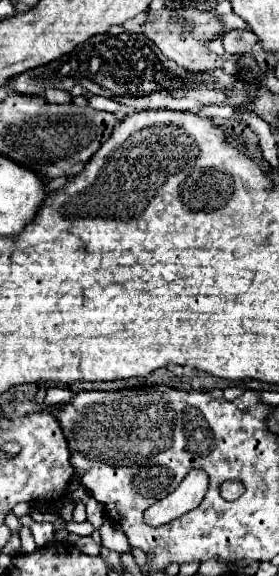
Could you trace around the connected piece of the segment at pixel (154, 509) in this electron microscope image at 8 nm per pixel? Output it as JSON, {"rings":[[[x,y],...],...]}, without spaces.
{"rings":[[[198,469],[190,471],[174,493],[170,493],[166,499],[160,499],[144,513],[144,521],[152,527],[158,527],[178,519],[180,515],[200,505],[200,501],[206,495],[206,489],[208,489],[208,475]]]}

